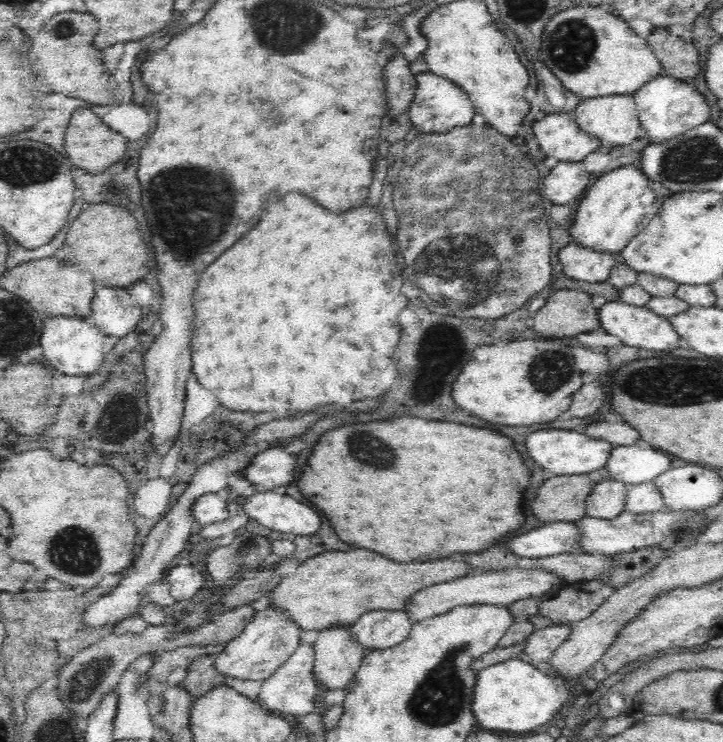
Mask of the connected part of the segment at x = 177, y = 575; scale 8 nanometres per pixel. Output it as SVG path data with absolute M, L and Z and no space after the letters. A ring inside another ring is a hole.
M176 565L172 567L164 580L170 583L171 594L175 600L192 598L204 584L206 577L194 565Z

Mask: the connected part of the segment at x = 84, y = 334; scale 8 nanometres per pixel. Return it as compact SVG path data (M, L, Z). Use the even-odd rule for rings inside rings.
M52 316L44 322L40 346L44 350L44 358L68 376L92 374L104 364L105 356L118 343L118 336L110 336L99 331L96 326L90 326L84 320L68 318L68 316Z

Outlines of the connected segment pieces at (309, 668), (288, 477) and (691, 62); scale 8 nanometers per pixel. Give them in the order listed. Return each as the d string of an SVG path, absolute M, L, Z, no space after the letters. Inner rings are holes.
M307 643L299 645L296 652L290 656L289 662L286 662L273 676L262 682L260 692L255 699L262 709L289 718L297 714L313 712L316 683L314 683L312 652L313 647Z
M279 446L264 447L258 451L244 468L241 476L256 488L274 490L276 486L286 486L294 478L296 460Z
M653 25L653 31L645 41L654 51L668 76L685 80L698 74L698 50L693 42L686 42L684 38L658 25Z

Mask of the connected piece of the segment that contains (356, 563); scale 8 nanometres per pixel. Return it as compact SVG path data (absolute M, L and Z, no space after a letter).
M356 548L348 552L332 550L308 558L294 574L281 578L276 588L269 593L269 607L285 612L301 630L319 631L336 623L353 625L363 614L372 610L400 610L405 605L406 599L417 590L476 572L472 566L466 566L464 562L452 562L450 558L430 560L430 562L396 562L364 548Z

